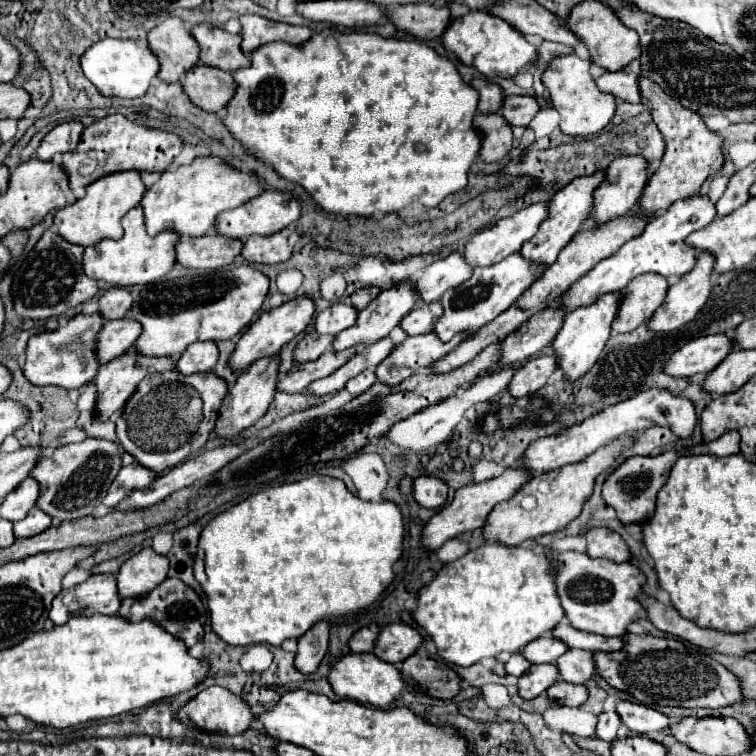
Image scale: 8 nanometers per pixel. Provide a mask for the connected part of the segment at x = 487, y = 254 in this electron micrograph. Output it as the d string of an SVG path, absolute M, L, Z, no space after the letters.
M546 202L532 204L532 206L528 206L528 208L512 214L512 216L506 216L506 218L498 220L498 222L496 222L494 226L490 226L488 230L478 232L478 234L466 244L466 248L464 248L464 258L466 258L466 262L468 262L472 268L484 268L484 266L492 266L492 264L500 262L500 260L504 260L506 256L510 256L510 254L514 254L514 252L520 252L522 244L528 242L528 240L536 234L536 230L538 230L538 226L540 226L542 220L546 220Z

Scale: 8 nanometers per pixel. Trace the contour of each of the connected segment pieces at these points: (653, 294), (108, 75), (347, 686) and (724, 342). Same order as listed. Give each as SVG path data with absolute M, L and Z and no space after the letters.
M646 274L634 278L622 294L622 302L618 308L618 316L612 324L612 330L624 334L648 322L654 310L664 302L666 292L668 282L662 276Z
M106 38L92 44L82 54L80 66L84 76L100 90L102 96L116 96L116 98L140 98L154 82L156 72L160 68L158 60L146 46L138 46L134 40L116 40L116 38Z
M374 654L344 656L338 664L334 664L334 668L328 674L328 680L340 698L350 698L350 700L370 704L376 708L386 708L390 702L394 702L408 690L408 684L404 682L400 670L390 662L376 658Z
M710 334L690 340L682 346L664 366L670 376L694 376L712 372L730 352L734 350L734 340L726 334Z

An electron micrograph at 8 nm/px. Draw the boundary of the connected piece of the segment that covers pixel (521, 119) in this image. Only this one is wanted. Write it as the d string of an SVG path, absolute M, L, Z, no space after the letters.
M504 96L500 112L510 126L528 126L538 112L538 102L534 96Z

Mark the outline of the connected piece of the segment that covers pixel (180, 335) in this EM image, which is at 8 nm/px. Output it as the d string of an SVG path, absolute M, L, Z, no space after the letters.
M248 264L144 286L130 308L130 316L142 324L142 334L134 342L134 350L142 356L178 358L184 352L184 348L188 348L196 340L212 340L212 342L228 340L238 332L242 332L254 320L266 294L268 294L268 278Z

